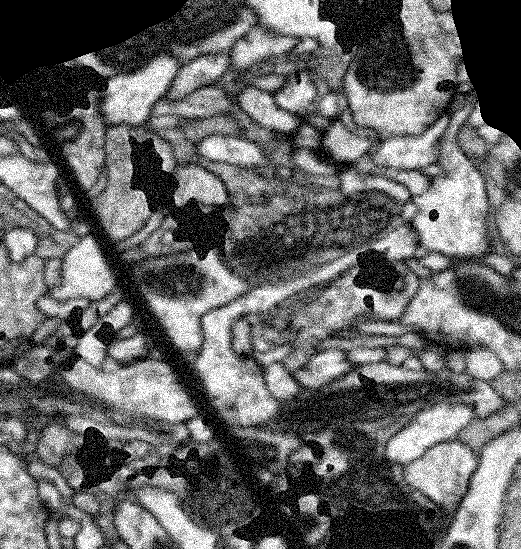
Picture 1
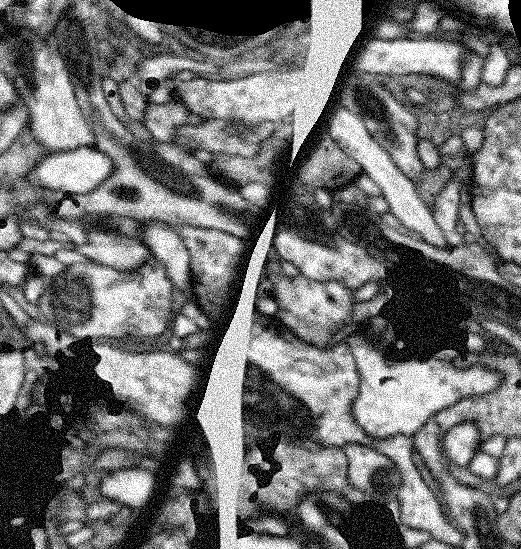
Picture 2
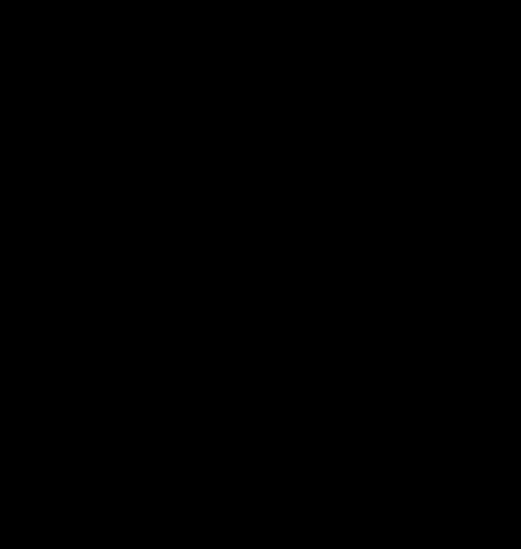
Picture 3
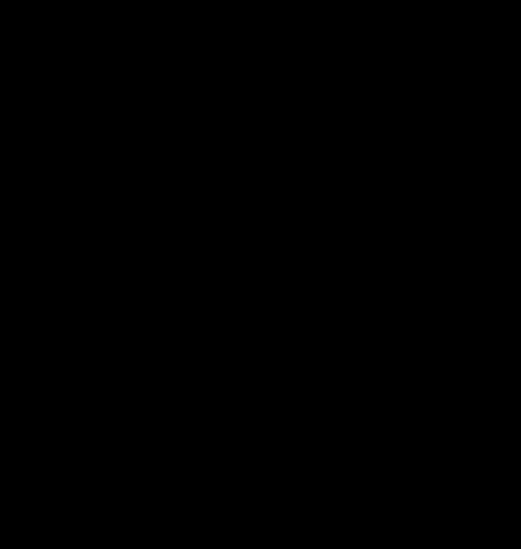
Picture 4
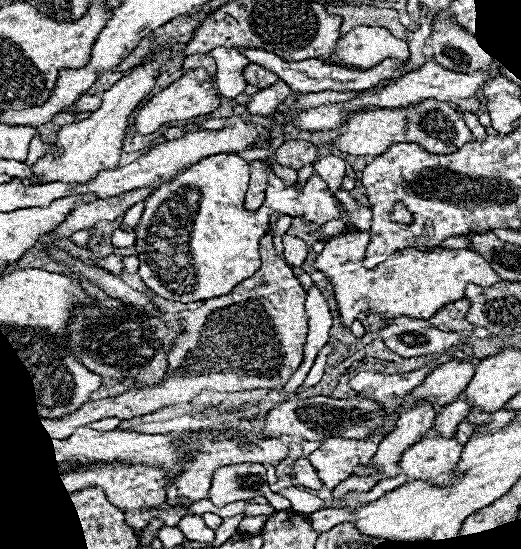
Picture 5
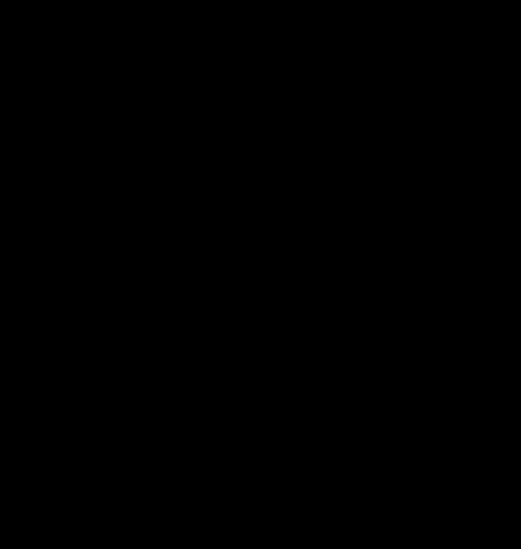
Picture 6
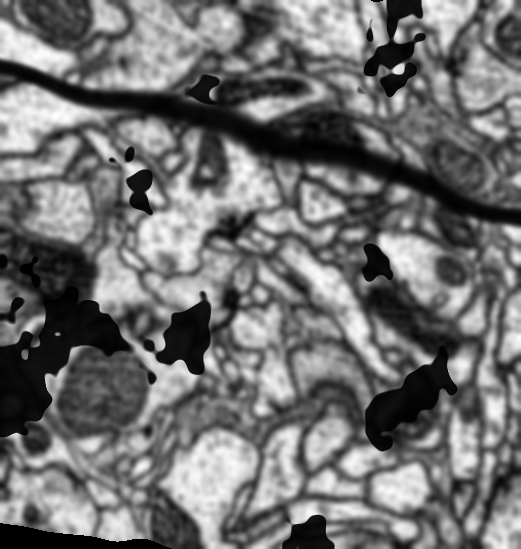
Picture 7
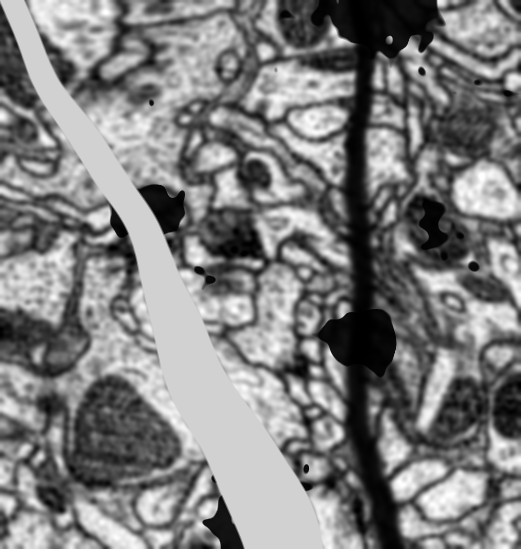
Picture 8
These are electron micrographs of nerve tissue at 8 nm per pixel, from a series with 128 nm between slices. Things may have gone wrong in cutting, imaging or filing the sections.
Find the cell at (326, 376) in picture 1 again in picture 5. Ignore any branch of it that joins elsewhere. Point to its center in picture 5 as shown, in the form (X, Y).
(85, 216)

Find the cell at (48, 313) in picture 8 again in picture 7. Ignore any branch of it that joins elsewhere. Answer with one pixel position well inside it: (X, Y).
(64, 212)

